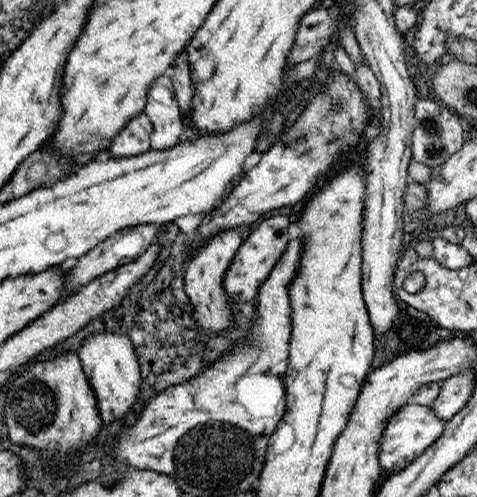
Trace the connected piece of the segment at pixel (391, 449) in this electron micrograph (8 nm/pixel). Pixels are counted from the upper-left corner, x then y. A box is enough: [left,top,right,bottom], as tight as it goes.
[378,404,445,473]

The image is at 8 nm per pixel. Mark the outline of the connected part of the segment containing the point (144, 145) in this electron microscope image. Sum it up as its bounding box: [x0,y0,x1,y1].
[109,112,153,158]

